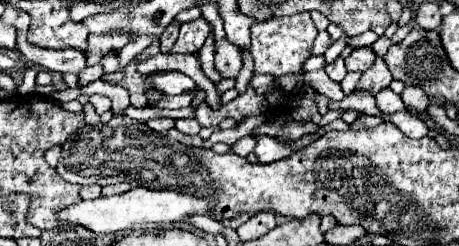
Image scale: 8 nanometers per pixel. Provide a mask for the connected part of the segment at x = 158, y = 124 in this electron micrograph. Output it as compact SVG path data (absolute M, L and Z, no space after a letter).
M156 117L156 119L150 119L150 121L146 121L148 123L148 127L152 127L154 131L158 131L158 133L166 133L168 129L172 129L174 127L174 119L166 119L166 117Z

